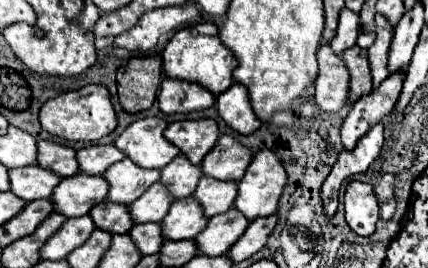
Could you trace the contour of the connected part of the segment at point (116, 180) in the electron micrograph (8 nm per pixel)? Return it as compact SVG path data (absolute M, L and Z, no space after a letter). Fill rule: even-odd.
M123 158L121 162L115 162L103 176L109 182L109 194L107 200L119 202L119 204L131 204L135 198L139 198L153 182L159 180L161 170L149 170L137 166L131 158Z

